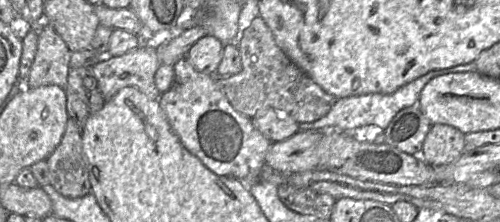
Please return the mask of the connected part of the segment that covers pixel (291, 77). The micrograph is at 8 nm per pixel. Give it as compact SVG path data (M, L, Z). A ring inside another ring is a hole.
M260 16L255 17L249 27L240 34L237 46L241 57L242 70L229 77L216 76L217 85L235 111L252 119L259 111L273 108L288 114L299 124L314 122L330 111L336 98L324 91L283 52L277 45L271 29Z

